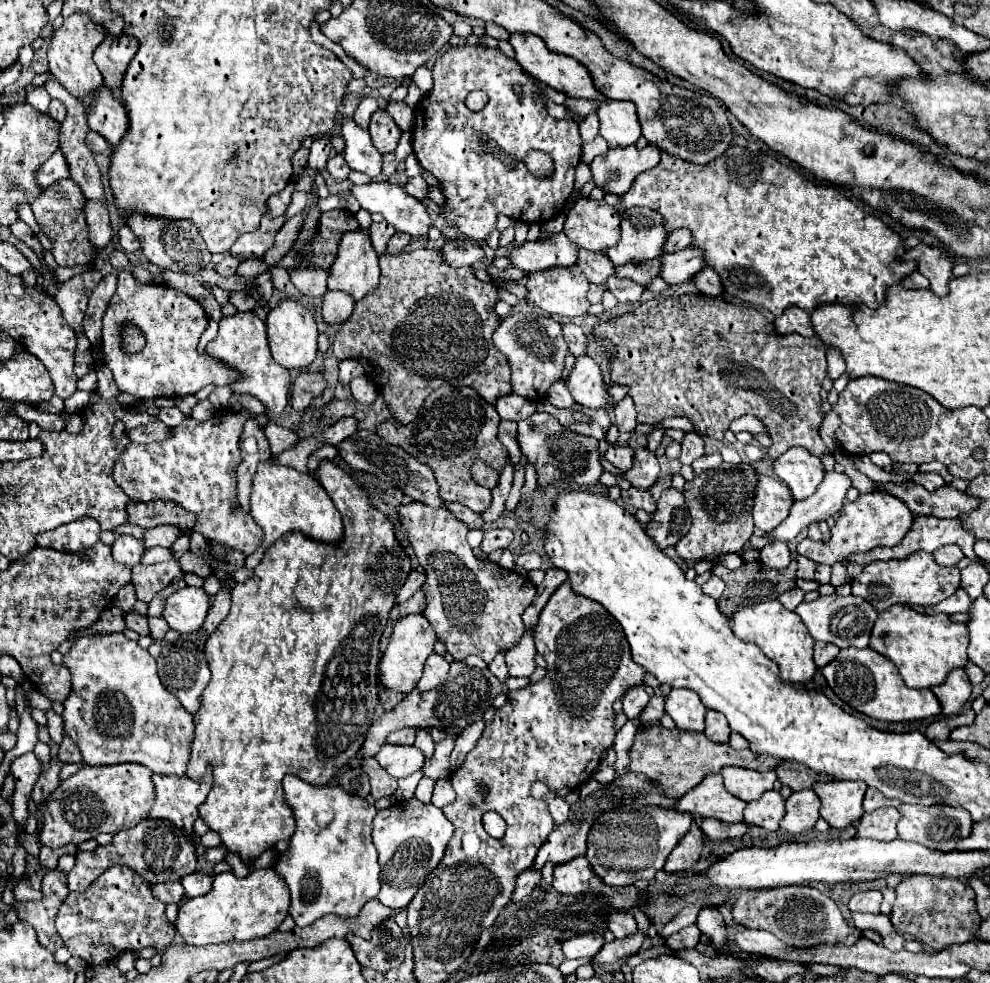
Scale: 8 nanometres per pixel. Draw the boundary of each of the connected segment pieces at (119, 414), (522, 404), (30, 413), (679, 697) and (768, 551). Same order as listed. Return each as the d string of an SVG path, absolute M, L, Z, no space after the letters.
M121 407L115 408L114 416L118 420L123 420L125 422L125 426L127 430L137 428L141 425L145 425L148 422L154 422L157 420L157 416L149 415L147 412L129 412L125 411Z
M509 394L497 400L495 410L501 416L501 420L523 420L525 416L531 416L535 412L535 402L519 394Z
M15 404L15 412L23 418L23 420L29 420L29 422L35 422L39 424L43 430L63 430L65 428L65 416L63 414L47 414L47 412L41 412L41 410L35 410L35 408L29 408L25 404Z
M671 690L665 696L665 712L675 720L677 728L703 730L705 706L693 690Z
M767 544L759 550L759 558L765 566L769 568L787 568L787 564L791 562L789 558L789 548L787 544Z

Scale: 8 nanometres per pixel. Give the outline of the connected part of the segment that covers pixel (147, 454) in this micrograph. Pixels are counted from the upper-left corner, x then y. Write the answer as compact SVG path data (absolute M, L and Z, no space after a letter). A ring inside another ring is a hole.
M219 410L205 422L183 418L183 424L171 428L171 436L163 442L131 442L113 468L115 484L119 484L119 488L137 502L165 500L179 504L197 516L193 530L203 534L209 542L217 542L249 556L255 548L259 548L263 538L263 532L259 532L253 516L237 502L235 470L239 466L239 438L249 418L255 418L259 428L269 422L267 414L257 416L247 410Z

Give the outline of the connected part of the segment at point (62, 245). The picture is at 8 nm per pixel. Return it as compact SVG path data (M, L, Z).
M71 178L59 180L59 184L51 184L43 192L43 196L39 196L39 200L31 202L35 220L41 226L41 232L51 240L51 246L53 246L51 252L59 266L81 264L81 250L87 240L87 224L83 216L83 206L85 206L85 196Z

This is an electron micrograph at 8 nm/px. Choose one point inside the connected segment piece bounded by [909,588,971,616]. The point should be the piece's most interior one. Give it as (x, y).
(959, 602)

